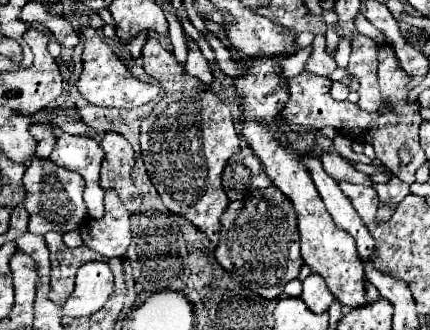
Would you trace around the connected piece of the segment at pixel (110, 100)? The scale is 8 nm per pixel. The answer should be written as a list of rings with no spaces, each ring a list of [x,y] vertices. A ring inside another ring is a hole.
[[[100,34],[84,38],[84,52],[82,52],[82,76],[78,80],[78,90],[80,94],[96,104],[96,106],[112,106],[112,108],[136,108],[142,106],[150,100],[154,100],[160,92],[156,84],[146,84],[140,82],[130,74],[122,58],[102,40]]]

